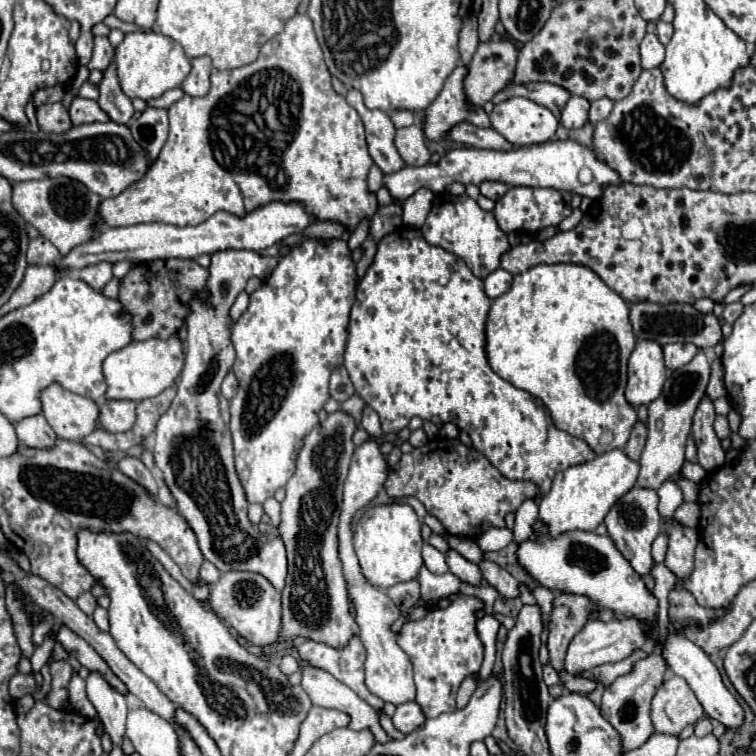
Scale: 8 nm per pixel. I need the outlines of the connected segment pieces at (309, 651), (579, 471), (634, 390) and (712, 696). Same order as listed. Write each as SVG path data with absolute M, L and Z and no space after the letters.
M354 634L346 646L334 648L322 642L308 640L298 646L298 654L302 660L306 660L314 668L322 668L330 672L336 680L344 682L348 688L352 688L362 700L366 700L372 708L382 712L384 702L378 700L378 696L370 694L364 686L364 658L366 648L358 634Z
M612 450L596 456L586 464L572 466L556 474L550 492L538 498L538 518L548 528L552 538L570 532L570 530L590 530L594 532L596 526L604 520L612 504L624 496L634 484L638 476L638 462L628 460L622 450Z
M640 340L628 360L628 384L626 384L626 400L632 408L638 406L648 406L650 402L654 402L664 386L666 380L666 366L664 366L664 358L662 358L662 348L660 344L652 344L652 340Z
M672 632L672 634L668 636L666 648L664 648L664 658L666 658L666 662L668 662L668 668L670 668L674 674L682 676L682 678L690 684L690 688L694 690L698 702L702 704L704 712L706 712L710 718L718 720L718 722L720 722L724 728L728 728L728 730L736 730L736 728L740 728L740 726L744 724L744 710L742 710L742 706L740 706L738 700L728 692L728 688L722 684L722 676L720 676L718 668L712 664L710 656L708 656L702 648L698 648L696 644L692 644L688 638L680 636L678 632Z

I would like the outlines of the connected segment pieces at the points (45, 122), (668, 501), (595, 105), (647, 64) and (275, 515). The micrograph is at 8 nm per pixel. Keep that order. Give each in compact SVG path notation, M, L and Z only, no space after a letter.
M60 102L36 106L36 120L44 132L64 134L68 128L72 128L70 118L68 118L68 110Z
M666 480L660 488L658 488L658 496L660 496L660 516L662 520L670 518L674 514L674 510L684 502L684 496L682 496L682 490L676 482L672 480Z
M594 100L590 104L590 112L588 112L588 122L600 122L608 116L608 112L612 110L614 102L612 100Z
M646 34L640 44L640 56L642 56L642 68L652 70L658 68L664 60L664 46L660 44L656 34Z
M268 498L264 502L264 512L270 516L272 526L280 526L280 504L274 498Z

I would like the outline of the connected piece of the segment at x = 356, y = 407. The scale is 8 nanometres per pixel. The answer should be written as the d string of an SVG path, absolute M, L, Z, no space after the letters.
M354 394L346 402L342 402L342 408L344 408L344 412L352 412L352 416L356 416L356 422L360 422L360 414L362 414L362 408L364 408L364 400L360 400Z

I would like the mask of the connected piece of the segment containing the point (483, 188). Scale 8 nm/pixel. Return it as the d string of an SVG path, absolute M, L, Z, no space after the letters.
M482 182L480 184L480 194L490 200L498 200L500 196L504 196L506 190L508 190L508 186L502 182Z

